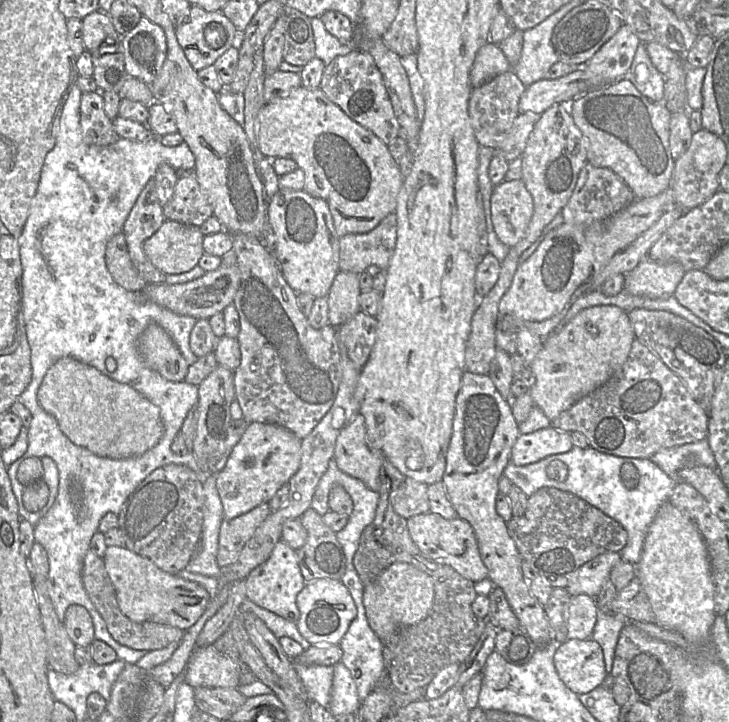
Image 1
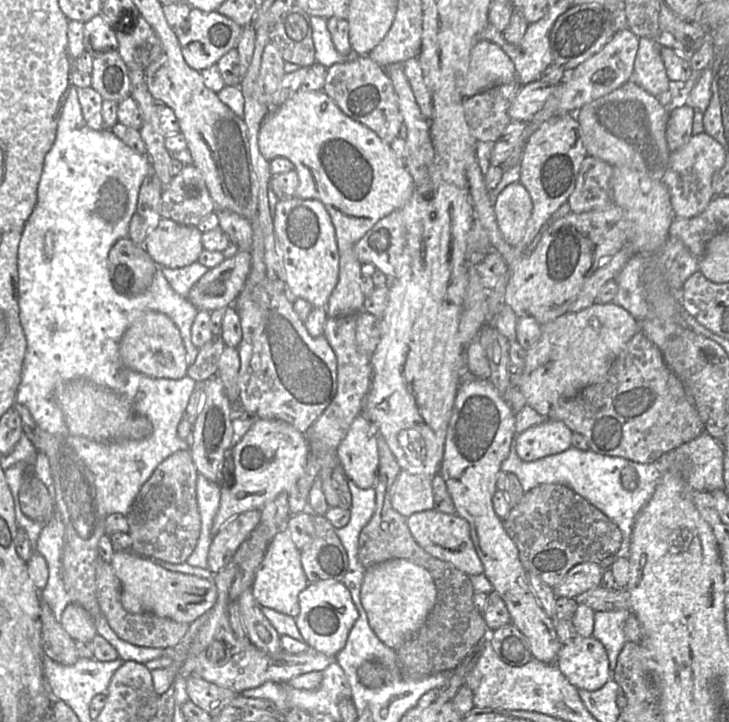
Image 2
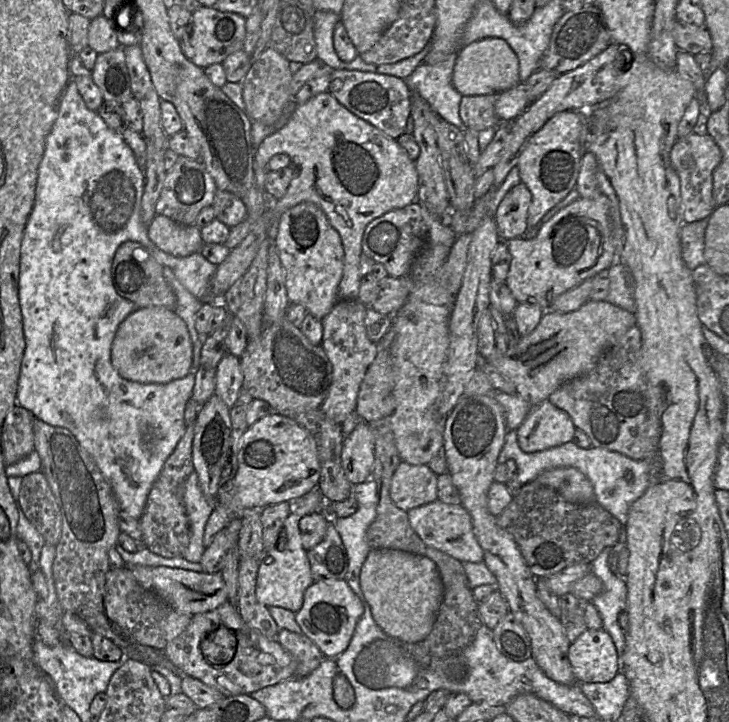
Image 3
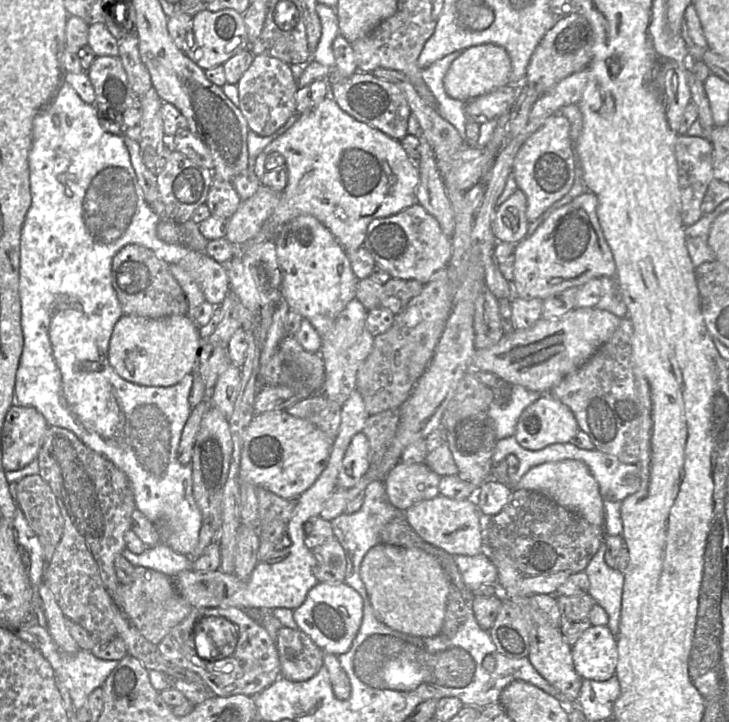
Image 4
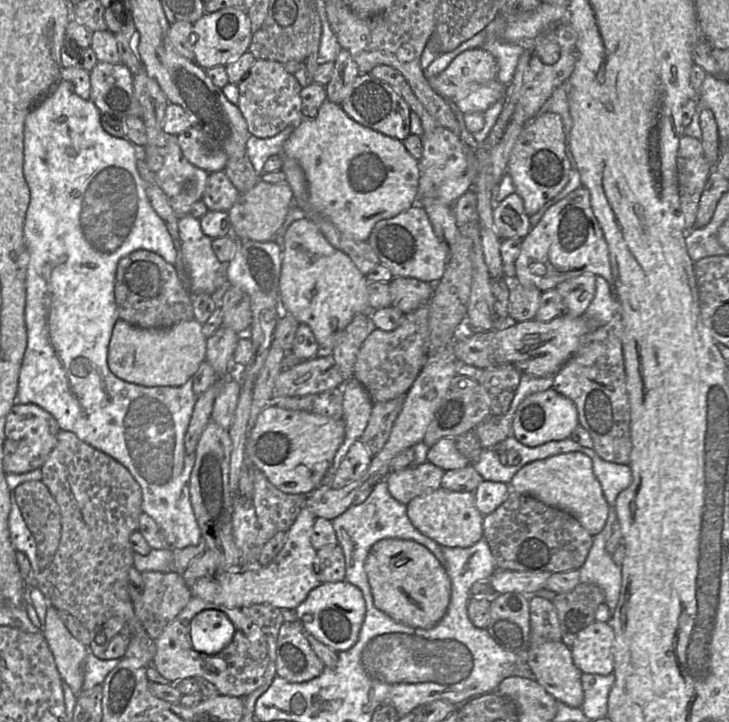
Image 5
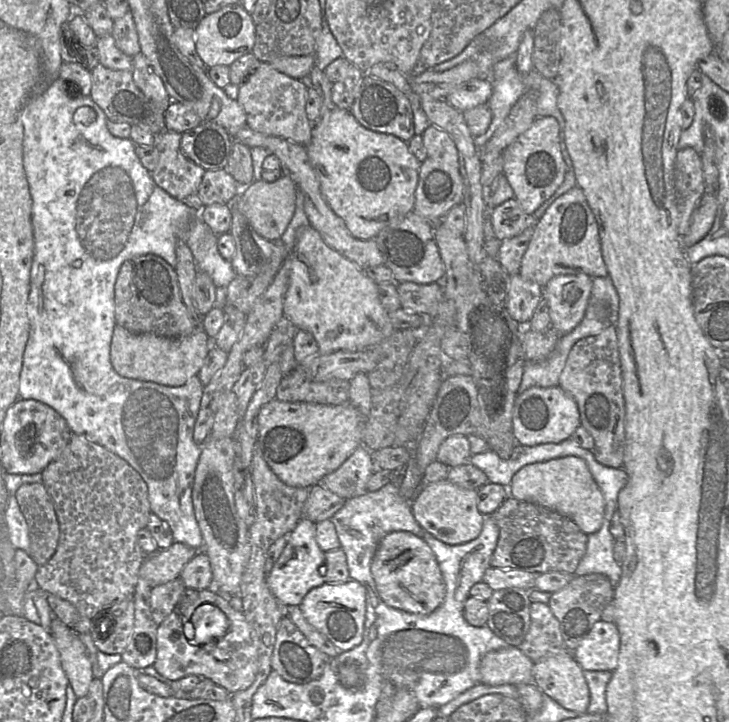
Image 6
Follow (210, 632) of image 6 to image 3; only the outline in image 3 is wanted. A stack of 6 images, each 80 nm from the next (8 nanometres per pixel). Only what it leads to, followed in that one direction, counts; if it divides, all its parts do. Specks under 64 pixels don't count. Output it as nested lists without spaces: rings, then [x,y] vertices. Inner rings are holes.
[[[219,626],[202,640],[200,649],[209,664],[225,665],[235,656],[237,639],[233,631]]]

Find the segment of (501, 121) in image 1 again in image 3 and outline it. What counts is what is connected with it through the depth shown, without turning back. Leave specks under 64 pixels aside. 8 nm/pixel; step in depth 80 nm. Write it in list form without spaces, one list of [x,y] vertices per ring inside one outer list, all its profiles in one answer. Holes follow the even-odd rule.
[[[498,94],[462,97],[459,116],[465,129],[480,132],[488,128],[496,128],[500,124],[495,114]]]

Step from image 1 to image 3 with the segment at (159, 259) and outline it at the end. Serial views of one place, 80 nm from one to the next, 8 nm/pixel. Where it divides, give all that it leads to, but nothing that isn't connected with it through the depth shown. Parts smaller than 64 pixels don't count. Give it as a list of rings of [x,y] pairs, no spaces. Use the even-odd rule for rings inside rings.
[[[157,214],[148,225],[148,236],[158,249],[174,257],[187,257],[203,246],[199,228]]]

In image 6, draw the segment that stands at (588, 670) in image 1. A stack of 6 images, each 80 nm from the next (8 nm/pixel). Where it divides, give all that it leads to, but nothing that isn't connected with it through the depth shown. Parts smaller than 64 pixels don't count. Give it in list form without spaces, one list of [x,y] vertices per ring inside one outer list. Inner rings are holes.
[[[599,620],[572,652],[582,670],[613,672],[618,665],[619,649],[616,624]]]

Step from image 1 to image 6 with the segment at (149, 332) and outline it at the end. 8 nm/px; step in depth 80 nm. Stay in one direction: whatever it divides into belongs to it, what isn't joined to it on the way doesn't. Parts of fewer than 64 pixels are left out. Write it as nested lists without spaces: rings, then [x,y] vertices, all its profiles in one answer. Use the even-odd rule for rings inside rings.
[[[116,323],[111,341],[110,361],[113,369],[122,377],[169,387],[179,387],[184,385],[191,377],[197,376],[210,347],[211,339],[201,327],[197,327],[188,336],[165,338],[152,333],[132,333]]]

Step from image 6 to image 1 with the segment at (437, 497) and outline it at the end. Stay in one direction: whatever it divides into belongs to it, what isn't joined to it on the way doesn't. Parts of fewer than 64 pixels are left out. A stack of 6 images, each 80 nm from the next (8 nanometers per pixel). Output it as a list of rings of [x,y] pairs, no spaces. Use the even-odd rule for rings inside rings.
[[[430,511],[411,516],[406,520],[413,542],[424,555],[451,566],[460,575],[474,583],[488,577],[488,571],[481,559],[474,530],[467,521],[460,517],[448,520]]]

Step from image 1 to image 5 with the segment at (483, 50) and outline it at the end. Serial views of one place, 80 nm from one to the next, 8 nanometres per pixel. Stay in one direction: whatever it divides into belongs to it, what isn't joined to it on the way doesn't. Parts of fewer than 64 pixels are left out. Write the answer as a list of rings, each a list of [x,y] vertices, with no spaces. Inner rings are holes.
[[[476,48],[457,56],[442,73],[428,82],[446,100],[457,101],[482,83],[497,80],[497,74],[498,64],[493,55]]]

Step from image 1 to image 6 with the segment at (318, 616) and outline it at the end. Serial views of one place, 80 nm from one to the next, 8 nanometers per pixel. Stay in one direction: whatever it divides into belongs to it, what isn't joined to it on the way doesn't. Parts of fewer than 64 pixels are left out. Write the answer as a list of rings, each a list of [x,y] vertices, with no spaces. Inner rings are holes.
[[[355,580],[324,583],[311,589],[299,605],[306,620],[325,635],[340,652],[358,646],[363,638],[366,621],[366,590]]]

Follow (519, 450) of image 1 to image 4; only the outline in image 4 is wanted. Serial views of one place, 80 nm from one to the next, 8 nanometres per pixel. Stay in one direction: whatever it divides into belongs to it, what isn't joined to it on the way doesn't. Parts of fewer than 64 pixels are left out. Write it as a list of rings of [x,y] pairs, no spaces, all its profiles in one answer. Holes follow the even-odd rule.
[[[542,395],[521,413],[515,431],[520,446],[540,450],[555,443],[567,443],[579,430],[571,409],[550,395]]]

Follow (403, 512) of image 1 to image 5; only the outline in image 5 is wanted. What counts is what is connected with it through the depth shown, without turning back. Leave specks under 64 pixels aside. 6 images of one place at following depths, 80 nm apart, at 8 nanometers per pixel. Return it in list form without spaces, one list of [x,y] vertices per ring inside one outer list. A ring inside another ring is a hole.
[[[425,461],[399,471],[391,470],[385,480],[392,497],[408,505],[416,497],[441,488],[444,473],[442,468]]]

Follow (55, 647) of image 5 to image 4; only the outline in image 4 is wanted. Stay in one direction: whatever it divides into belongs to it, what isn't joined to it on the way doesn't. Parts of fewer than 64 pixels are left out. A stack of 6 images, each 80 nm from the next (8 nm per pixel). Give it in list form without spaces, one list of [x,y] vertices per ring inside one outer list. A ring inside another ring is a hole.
[[[41,583],[37,586],[37,593],[44,610],[46,628],[56,645],[66,653],[79,651],[80,648],[67,627],[66,616],[56,603],[50,589],[44,583]]]

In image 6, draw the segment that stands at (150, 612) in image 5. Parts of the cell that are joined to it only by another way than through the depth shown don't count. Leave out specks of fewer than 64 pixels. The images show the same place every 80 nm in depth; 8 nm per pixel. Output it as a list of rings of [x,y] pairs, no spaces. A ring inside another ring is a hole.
[[[180,578],[153,586],[150,593],[150,610],[153,621],[159,626],[179,604],[187,588]]]

